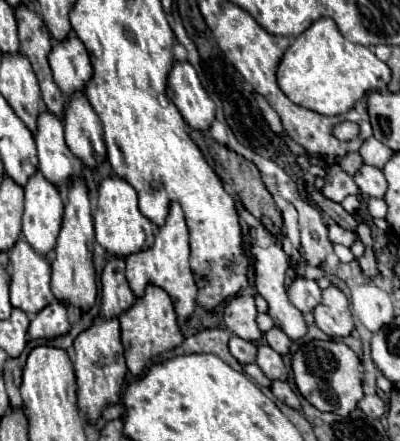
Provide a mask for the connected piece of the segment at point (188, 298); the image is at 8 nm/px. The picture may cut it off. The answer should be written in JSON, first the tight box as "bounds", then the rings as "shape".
{"bounds":[125,202,197,324],"shape":[[[175,202],[171,204],[171,212],[169,212],[165,226],[161,226],[155,234],[155,244],[149,250],[127,256],[125,264],[127,264],[127,270],[125,270],[127,282],[137,298],[141,298],[145,288],[149,284],[153,284],[153,286],[163,288],[169,294],[169,298],[173,300],[179,324],[183,324],[191,316],[191,312],[195,310],[197,286],[195,286],[195,280],[193,280],[193,274],[189,268],[189,232],[187,232],[183,210],[179,204],[175,204]]]}

